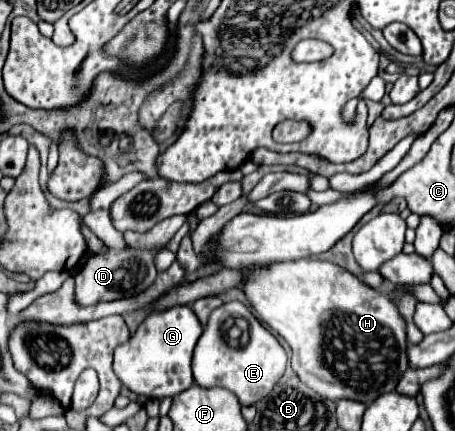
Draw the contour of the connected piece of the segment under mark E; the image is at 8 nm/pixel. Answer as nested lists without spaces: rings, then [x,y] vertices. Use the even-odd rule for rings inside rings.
[[[231,301],[221,305],[211,313],[211,319],[203,331],[203,335],[197,341],[195,353],[193,353],[193,377],[199,387],[223,387],[237,395],[241,405],[255,405],[263,397],[271,393],[271,389],[279,383],[279,379],[285,373],[287,365],[287,353],[277,341],[277,337],[267,331],[251,313],[251,309],[245,303]],[[229,317],[243,317],[249,321],[249,333],[251,339],[245,349],[231,349],[223,341],[223,323]]]

